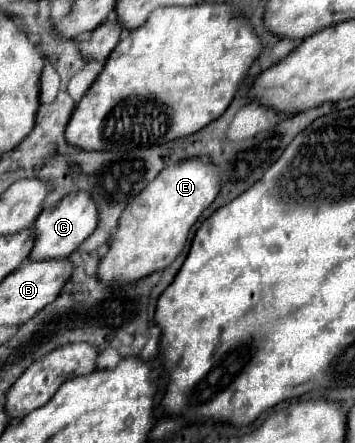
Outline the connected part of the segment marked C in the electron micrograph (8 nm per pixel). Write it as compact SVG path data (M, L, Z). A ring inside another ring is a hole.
M85 191L71 193L65 199L61 199L55 207L41 211L41 215L31 225L35 233L35 245L29 253L29 261L49 261L69 257L95 231L97 217L99 217L97 205Z

